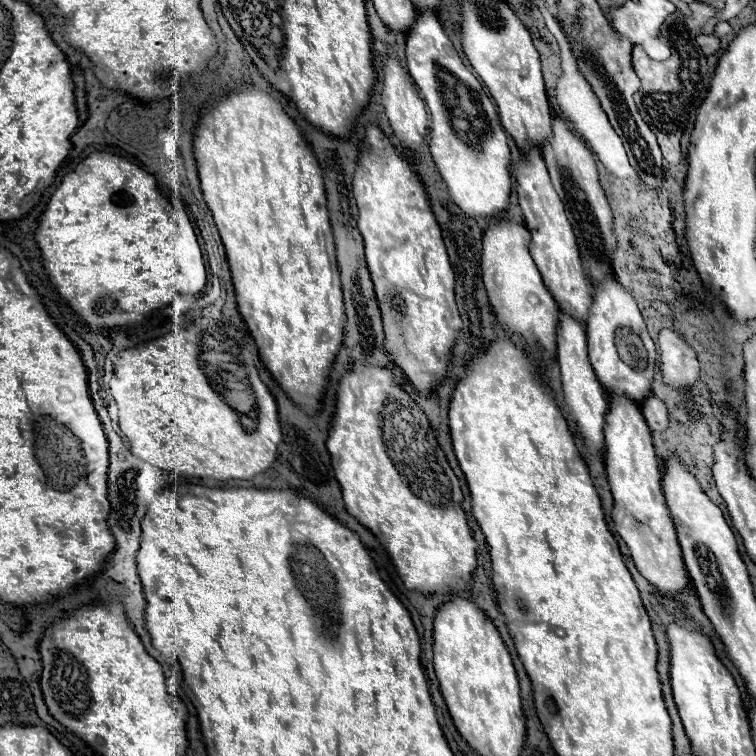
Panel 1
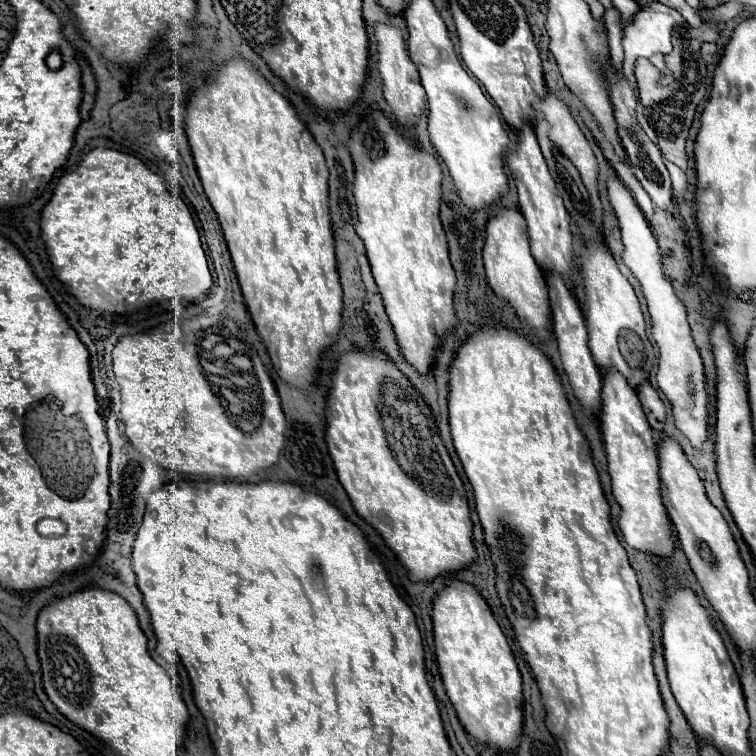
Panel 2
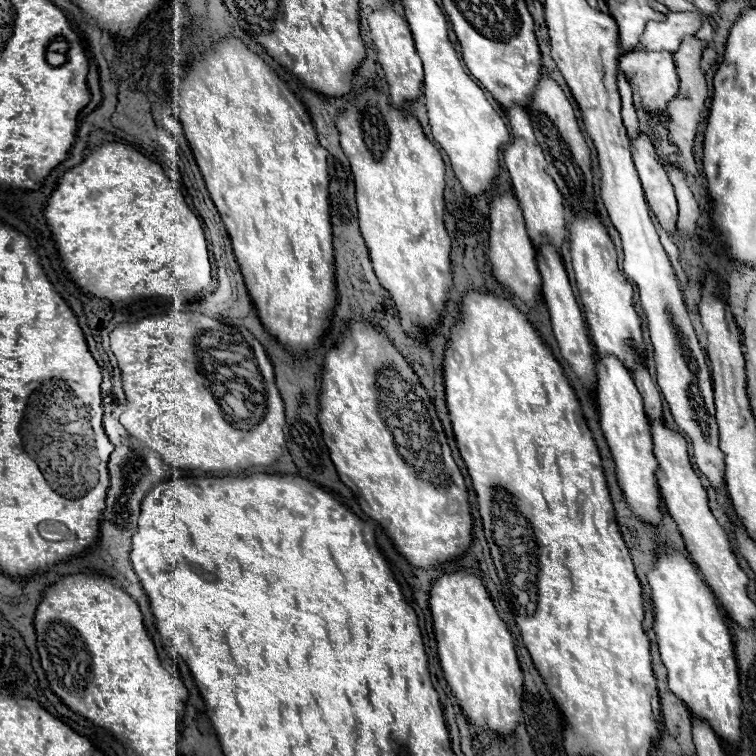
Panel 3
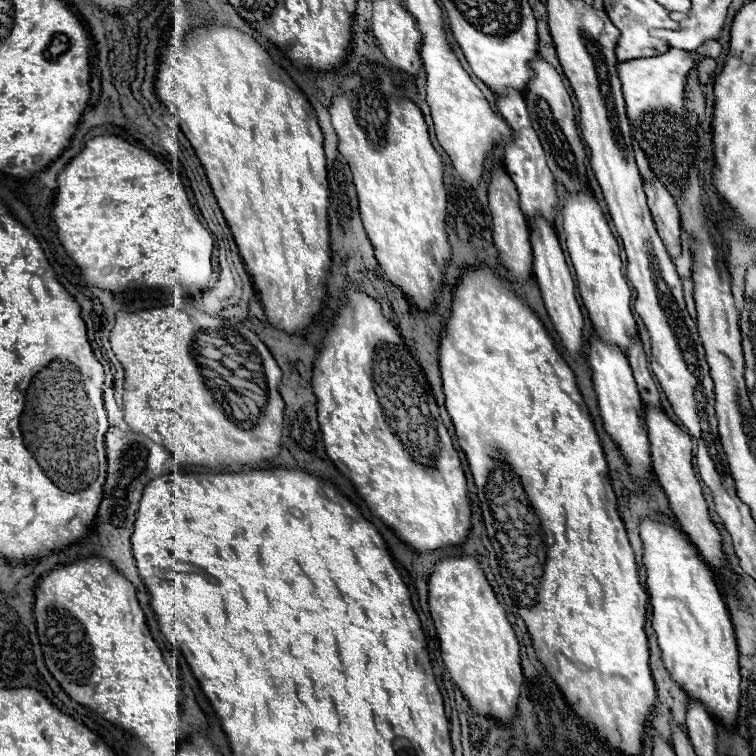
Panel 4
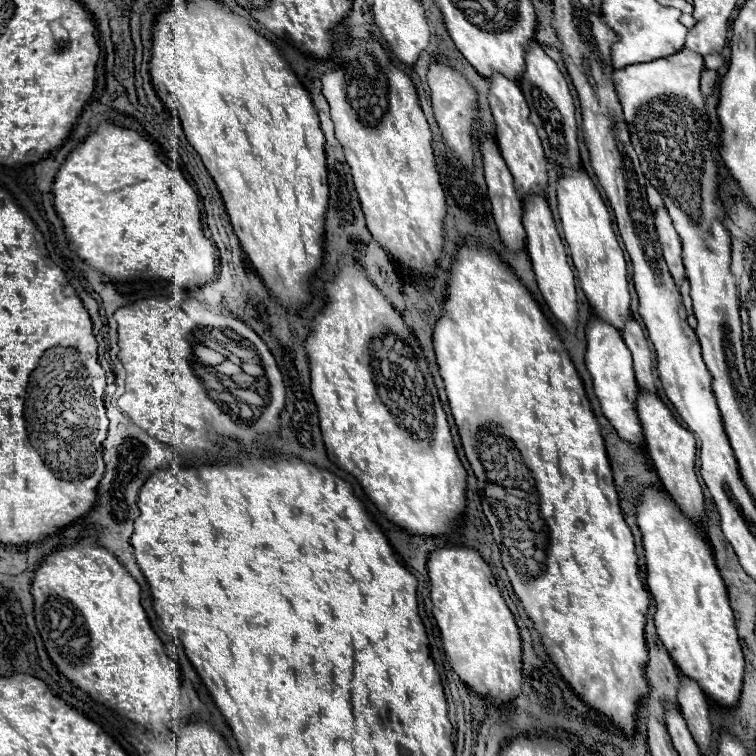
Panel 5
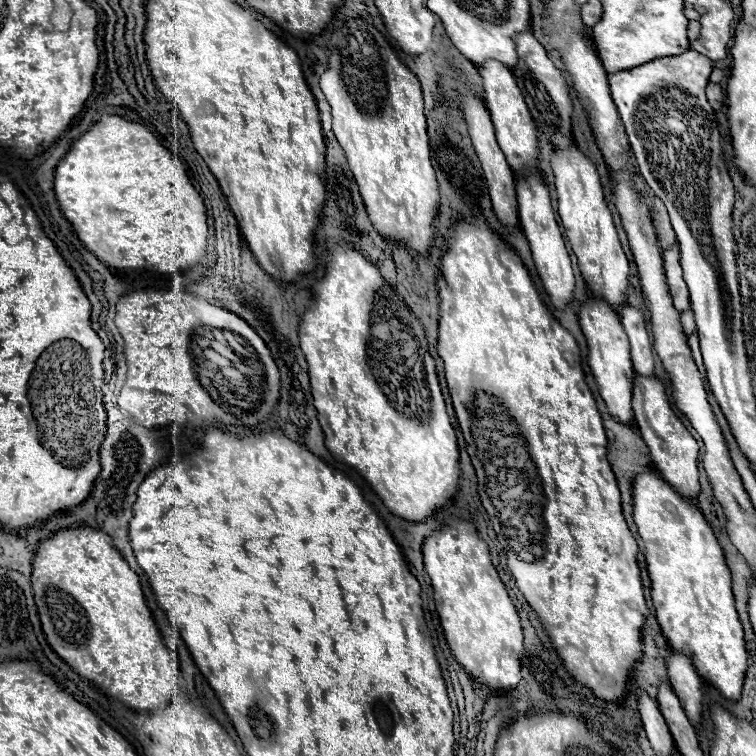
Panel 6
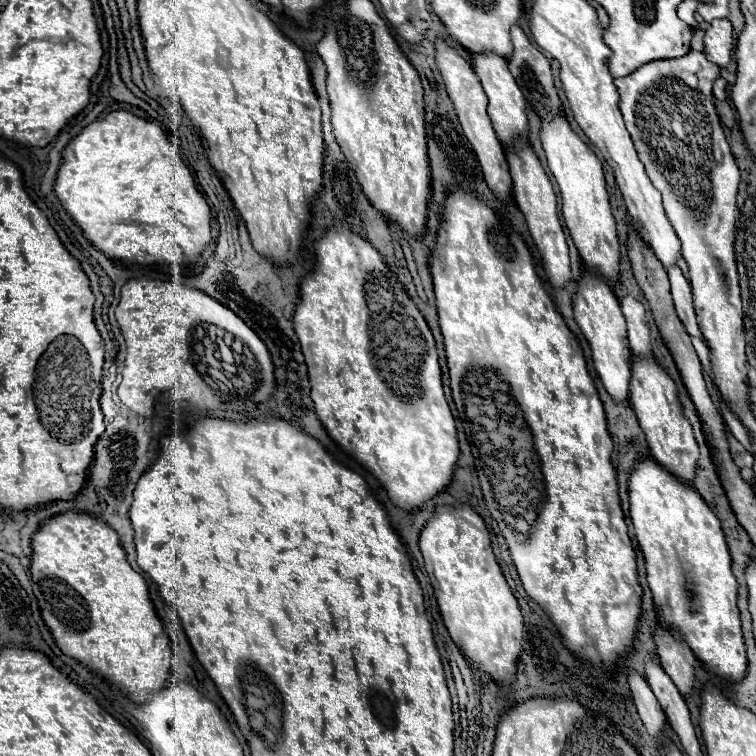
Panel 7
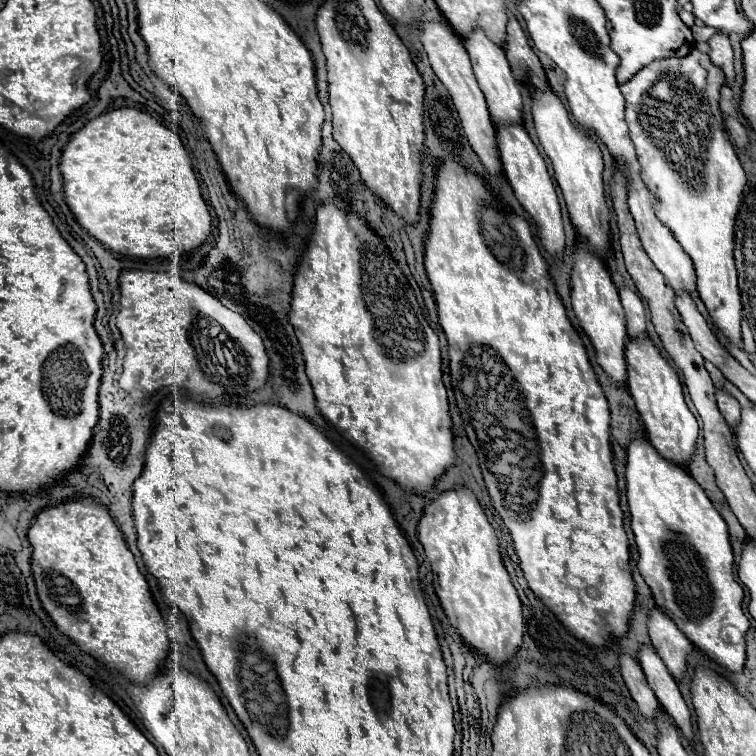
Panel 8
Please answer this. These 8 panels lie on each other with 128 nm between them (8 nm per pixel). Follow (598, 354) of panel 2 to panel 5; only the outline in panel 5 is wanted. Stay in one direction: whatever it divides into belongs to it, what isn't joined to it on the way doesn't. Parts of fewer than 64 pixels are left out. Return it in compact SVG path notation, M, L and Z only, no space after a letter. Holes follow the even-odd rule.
M578 170L570 176L560 176L558 180L558 210L562 218L564 238L568 242L572 262L578 270L580 288L584 290L594 314L612 324L622 332L624 324L630 318L630 294L626 280L626 260L624 252L612 230L610 212L596 190L594 182L584 170Z

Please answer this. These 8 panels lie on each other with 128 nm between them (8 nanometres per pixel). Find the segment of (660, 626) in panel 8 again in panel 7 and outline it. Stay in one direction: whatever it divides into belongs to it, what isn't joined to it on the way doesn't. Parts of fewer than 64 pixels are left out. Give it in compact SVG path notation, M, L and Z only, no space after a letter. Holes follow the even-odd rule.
M658 628L654 634L654 642L658 648L660 664L676 684L682 696L688 696L694 686L694 666L696 666L696 656L688 648L688 644L676 640L668 630Z

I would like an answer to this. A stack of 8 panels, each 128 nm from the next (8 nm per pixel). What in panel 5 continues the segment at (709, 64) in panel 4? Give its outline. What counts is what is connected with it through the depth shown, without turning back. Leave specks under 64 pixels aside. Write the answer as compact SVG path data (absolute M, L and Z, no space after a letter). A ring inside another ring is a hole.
M708 68L702 70L702 76L700 76L700 88L702 88L702 94L704 94L704 96L710 96L710 94L712 94L714 84L716 84L716 78L718 78L718 72L708 70Z

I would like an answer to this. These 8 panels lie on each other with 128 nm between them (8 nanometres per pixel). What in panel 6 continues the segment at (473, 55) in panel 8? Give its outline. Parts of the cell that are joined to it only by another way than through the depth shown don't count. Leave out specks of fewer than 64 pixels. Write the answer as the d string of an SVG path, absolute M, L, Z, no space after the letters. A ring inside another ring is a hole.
M486 60L478 72L484 78L484 90L486 90L486 106L490 110L494 128L496 128L496 138L498 144L510 164L510 168L514 170L516 176L520 174L528 174L528 170L536 170L538 168L538 136L536 136L536 124L530 116L530 110L524 102L524 96L520 92L520 88L516 86L516 80L510 72L510 68L506 68L504 64L500 64L498 60Z

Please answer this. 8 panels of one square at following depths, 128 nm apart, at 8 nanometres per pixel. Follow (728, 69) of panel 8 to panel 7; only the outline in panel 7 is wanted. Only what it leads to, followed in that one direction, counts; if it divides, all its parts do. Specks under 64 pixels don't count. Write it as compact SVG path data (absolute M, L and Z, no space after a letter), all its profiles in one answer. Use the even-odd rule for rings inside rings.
M712 20L704 36L704 54L718 66L728 66L732 52L732 24L730 20Z

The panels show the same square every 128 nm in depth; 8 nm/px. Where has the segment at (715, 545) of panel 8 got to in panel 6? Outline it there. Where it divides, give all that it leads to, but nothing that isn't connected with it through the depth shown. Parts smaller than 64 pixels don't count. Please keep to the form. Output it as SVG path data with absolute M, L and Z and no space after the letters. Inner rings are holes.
M638 474L634 480L634 522L638 526L638 534L640 538L646 542L646 564L648 564L648 572L650 572L650 580L652 580L652 600L654 600L654 608L656 608L656 620L662 628L662 634L666 636L670 648L674 652L680 652L684 656L688 656L692 660L692 666L696 666L696 672L700 674L700 678L704 678L708 684L712 684L716 690L720 690L720 694L728 700L738 700L740 692L742 692L742 684L744 684L744 676L746 676L746 668L748 668L748 656L746 656L746 648L744 648L744 636L742 636L742 624L738 620L736 608L734 608L734 594L732 594L732 584L730 584L730 570L724 562L724 554L716 542L716 536L712 532L712 528L708 526L706 518L702 516L702 512L690 504L688 500L684 500L678 492L672 490L670 484L664 484L664 480L658 474Z

